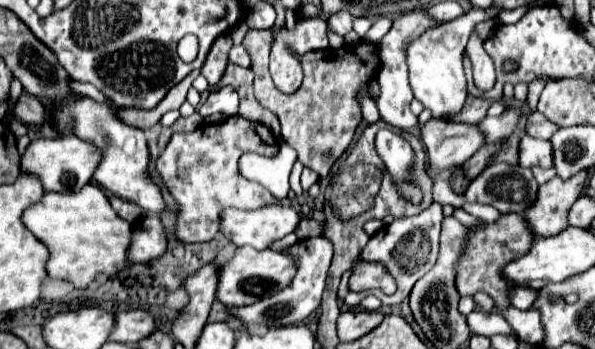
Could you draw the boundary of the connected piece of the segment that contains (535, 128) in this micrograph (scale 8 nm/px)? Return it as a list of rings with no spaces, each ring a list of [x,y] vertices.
[[[538,111],[529,114],[527,126],[525,126],[529,136],[543,140],[550,140],[558,129],[559,127],[556,124],[545,119],[545,116]]]

